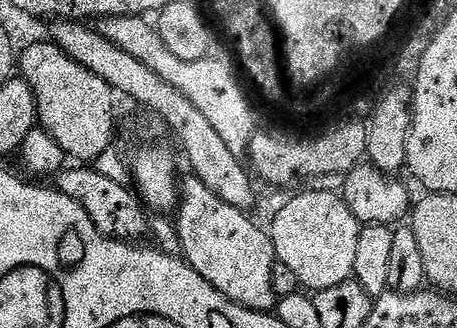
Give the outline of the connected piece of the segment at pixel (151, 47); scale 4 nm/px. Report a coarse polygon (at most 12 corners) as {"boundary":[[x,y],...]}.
{"boundary":[[141,16],[95,29],[173,85],[235,155],[259,129],[216,56],[184,62]]}

